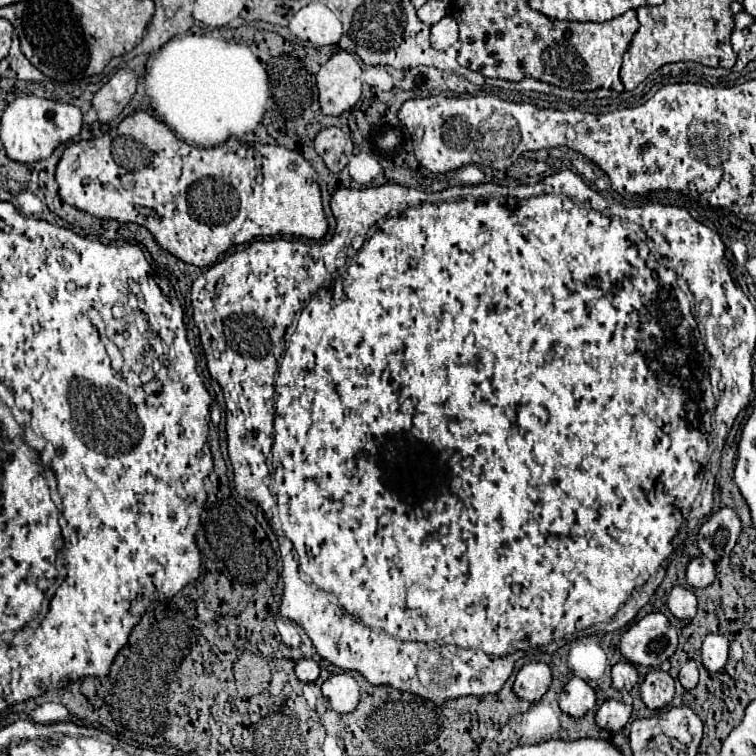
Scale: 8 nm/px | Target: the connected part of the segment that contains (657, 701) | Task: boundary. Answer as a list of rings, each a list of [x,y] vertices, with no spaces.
[[[651,671],[641,683],[641,699],[649,709],[663,709],[671,703],[675,683],[665,671]]]

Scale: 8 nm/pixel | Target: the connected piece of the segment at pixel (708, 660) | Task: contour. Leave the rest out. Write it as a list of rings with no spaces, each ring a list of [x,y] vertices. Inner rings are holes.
[[[707,635],[701,647],[701,663],[709,673],[717,673],[727,663],[729,653],[729,641],[725,635]]]

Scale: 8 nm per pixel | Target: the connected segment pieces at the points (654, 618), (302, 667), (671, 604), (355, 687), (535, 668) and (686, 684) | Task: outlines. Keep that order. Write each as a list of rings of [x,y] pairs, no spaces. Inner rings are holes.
[[[659,611],[645,615],[641,621],[633,623],[619,641],[621,655],[643,667],[659,667],[677,649],[677,631]]]
[[[299,659],[295,665],[295,675],[301,683],[311,683],[319,677],[319,665],[313,659]]]
[[[673,587],[667,599],[667,607],[677,619],[693,619],[697,613],[697,599],[691,589]]]
[[[351,673],[331,675],[321,689],[323,697],[337,713],[349,713],[359,703],[359,683],[351,677]]]
[[[525,663],[513,683],[513,691],[519,699],[535,703],[551,685],[551,669],[545,663]]]
[[[687,661],[687,663],[681,667],[681,671],[679,671],[679,681],[681,681],[683,689],[687,689],[687,691],[697,685],[697,681],[699,681],[699,671],[697,671],[695,661]]]

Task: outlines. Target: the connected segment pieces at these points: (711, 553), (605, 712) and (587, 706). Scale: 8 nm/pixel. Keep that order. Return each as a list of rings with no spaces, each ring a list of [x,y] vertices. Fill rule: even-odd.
[[[721,507],[715,515],[711,515],[699,529],[697,545],[705,557],[713,563],[719,563],[723,555],[731,553],[741,533],[741,521],[737,513],[729,507]]]
[[[607,699],[595,713],[595,723],[601,729],[613,731],[617,733],[619,729],[623,729],[631,717],[631,705],[623,703],[623,701],[615,701],[615,699]]]
[[[571,677],[559,695],[561,711],[575,719],[583,717],[587,711],[591,711],[595,707],[595,701],[597,701],[595,691],[589,687],[587,681],[583,681],[579,677]]]

